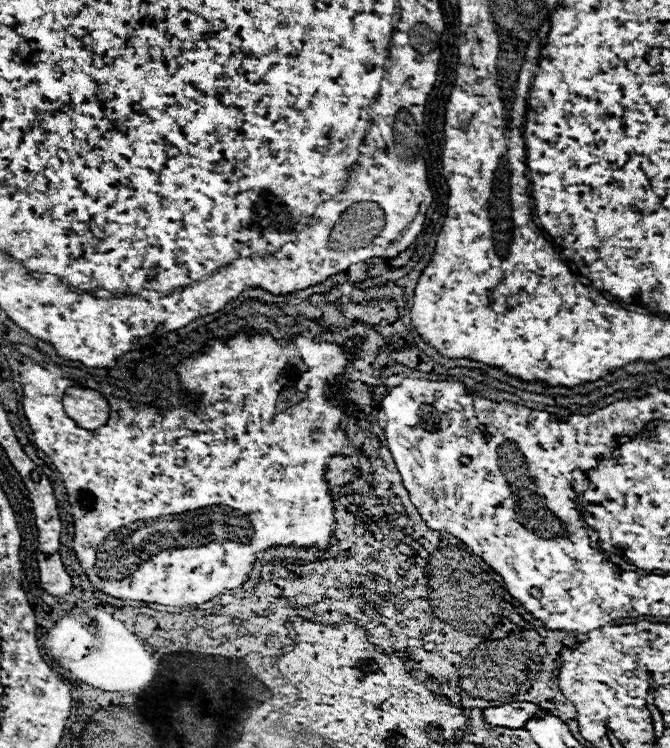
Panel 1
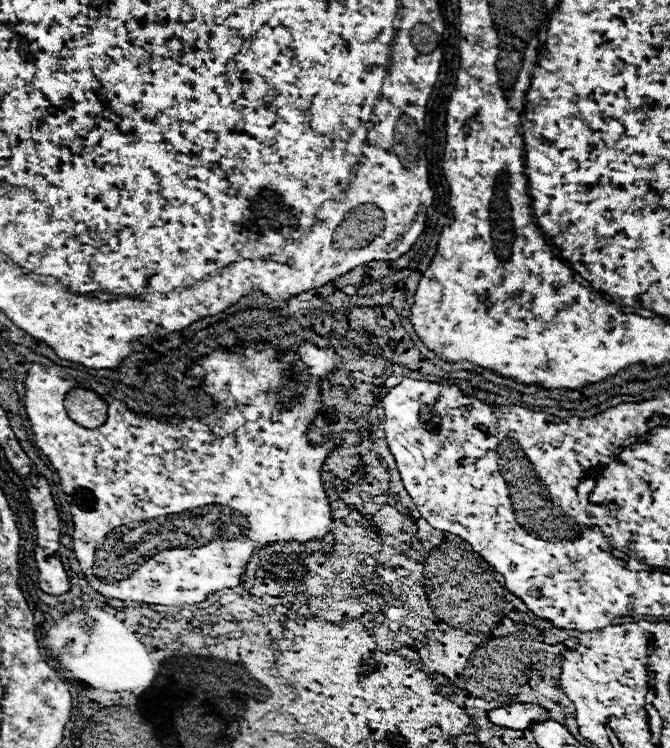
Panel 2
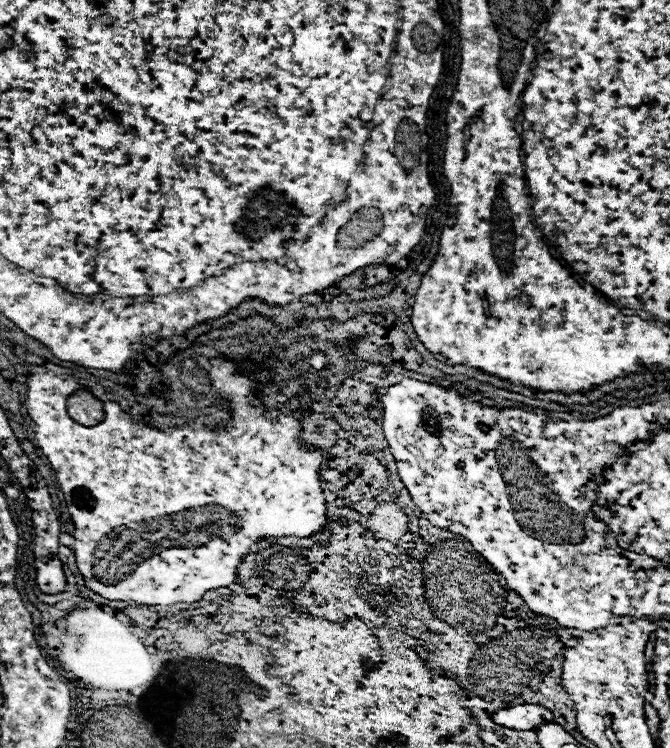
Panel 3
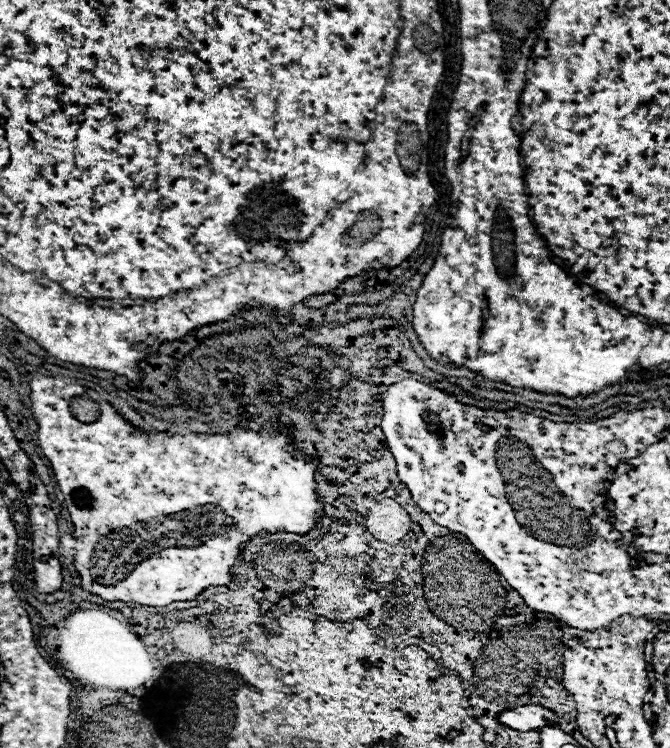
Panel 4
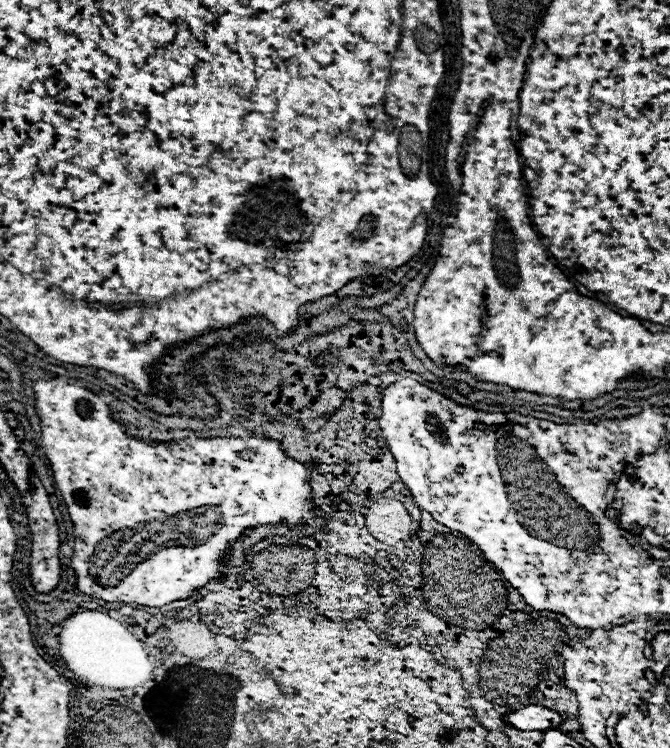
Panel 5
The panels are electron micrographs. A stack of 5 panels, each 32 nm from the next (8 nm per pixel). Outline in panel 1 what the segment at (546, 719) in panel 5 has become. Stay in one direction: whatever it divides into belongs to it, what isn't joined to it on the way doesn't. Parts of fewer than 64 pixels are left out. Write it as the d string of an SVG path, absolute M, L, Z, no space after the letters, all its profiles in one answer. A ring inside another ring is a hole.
M512 702L506 706L484 710L484 720L492 726L524 728L524 722L528 722L528 718L540 718L540 714L546 714L546 710L532 702Z

